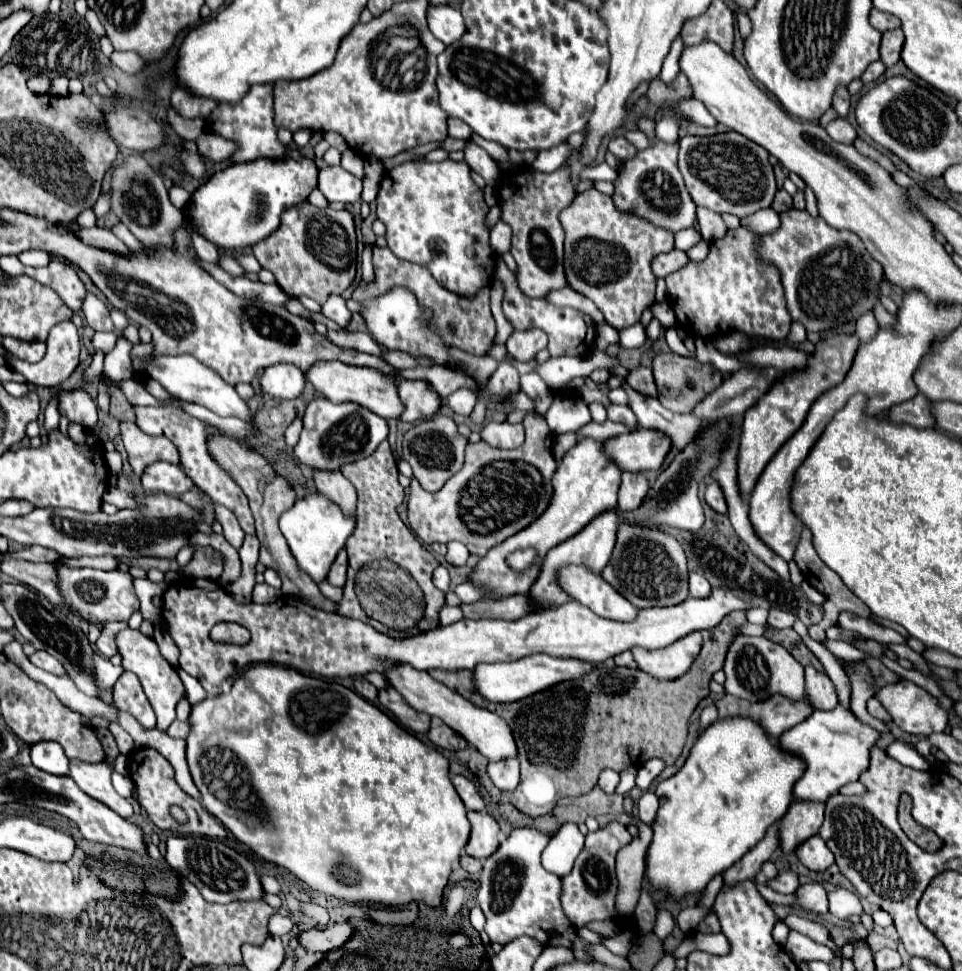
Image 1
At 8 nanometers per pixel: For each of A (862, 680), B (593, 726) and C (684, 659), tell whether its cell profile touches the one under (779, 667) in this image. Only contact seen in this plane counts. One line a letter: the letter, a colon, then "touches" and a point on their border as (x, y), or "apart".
A: apart
B: touches (728, 650)
C: apart

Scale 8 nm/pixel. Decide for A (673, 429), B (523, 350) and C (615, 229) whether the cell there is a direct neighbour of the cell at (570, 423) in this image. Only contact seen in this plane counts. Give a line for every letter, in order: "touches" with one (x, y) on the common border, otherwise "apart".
A: apart
B: apart
C: apart

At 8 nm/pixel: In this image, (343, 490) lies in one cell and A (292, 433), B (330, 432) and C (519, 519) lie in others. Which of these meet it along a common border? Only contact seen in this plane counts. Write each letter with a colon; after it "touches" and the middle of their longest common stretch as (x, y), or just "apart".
A: apart
B: touches (327, 470)
C: apart

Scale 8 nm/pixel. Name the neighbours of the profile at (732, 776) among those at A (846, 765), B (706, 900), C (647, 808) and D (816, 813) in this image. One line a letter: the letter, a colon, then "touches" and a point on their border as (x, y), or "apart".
A: touches (798, 758)
B: touches (710, 880)
C: touches (658, 805)
D: touches (786, 811)

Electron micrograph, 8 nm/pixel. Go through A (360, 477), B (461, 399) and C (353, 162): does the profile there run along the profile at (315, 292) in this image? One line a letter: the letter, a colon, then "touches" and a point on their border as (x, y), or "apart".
A: apart
B: apart
C: apart

